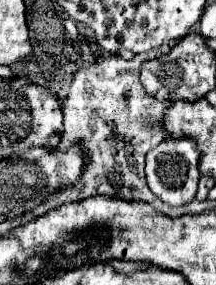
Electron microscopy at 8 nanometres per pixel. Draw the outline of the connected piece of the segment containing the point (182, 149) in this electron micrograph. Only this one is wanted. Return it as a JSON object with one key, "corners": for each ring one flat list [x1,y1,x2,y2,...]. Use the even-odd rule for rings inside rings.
{"corners":[[165,139,155,149,147,153,147,185,149,189,167,205,181,207,195,199,197,193,197,181,199,181,199,153,195,149,195,143,191,139]]}

